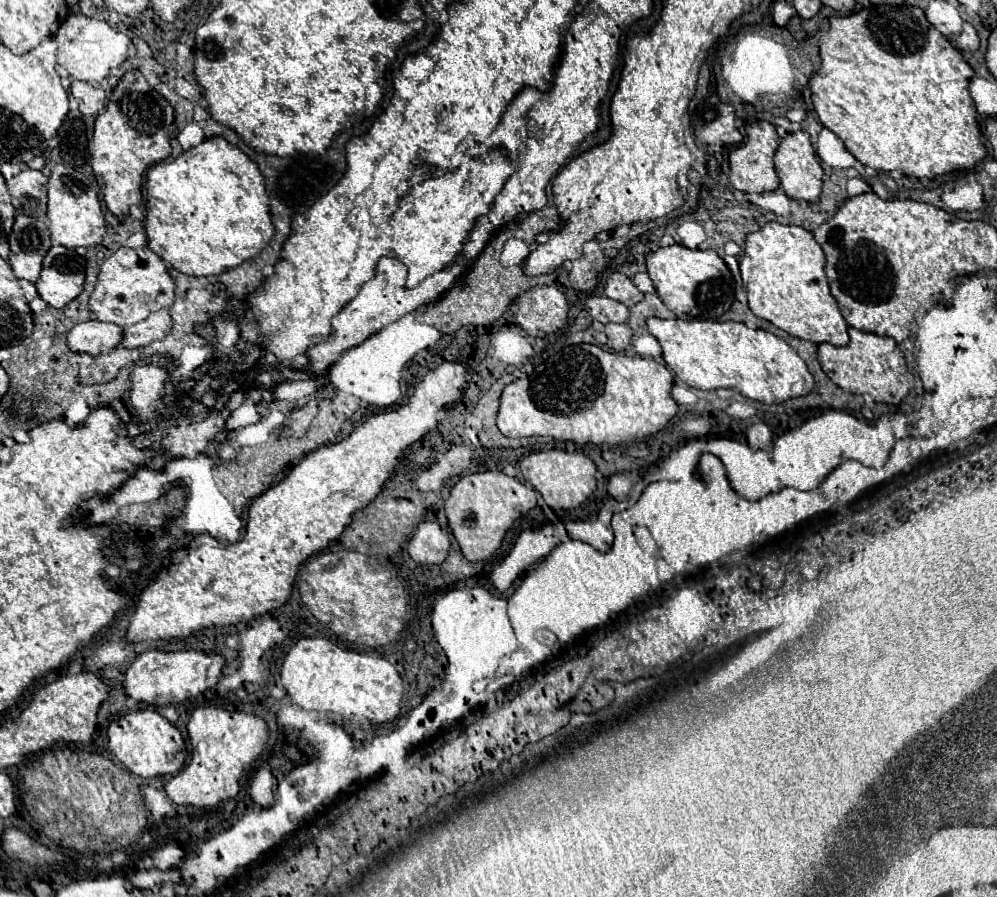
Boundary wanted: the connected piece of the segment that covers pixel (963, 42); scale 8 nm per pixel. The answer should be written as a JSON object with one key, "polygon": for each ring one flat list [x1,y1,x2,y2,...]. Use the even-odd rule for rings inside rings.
{"polygon":[[964,23,964,31,956,39,956,49,960,49,960,51,976,51,978,45,980,45,980,41,978,41,976,29,970,23]]}

